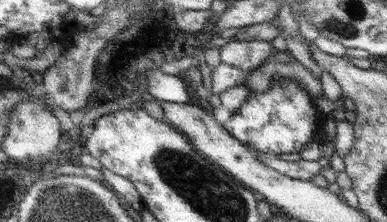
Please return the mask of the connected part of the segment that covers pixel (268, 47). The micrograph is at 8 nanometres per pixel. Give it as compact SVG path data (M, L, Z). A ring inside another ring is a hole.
M235 40L221 46L219 50L221 63L249 71L255 70L262 62L275 58L275 52L278 52L270 42L260 40Z

